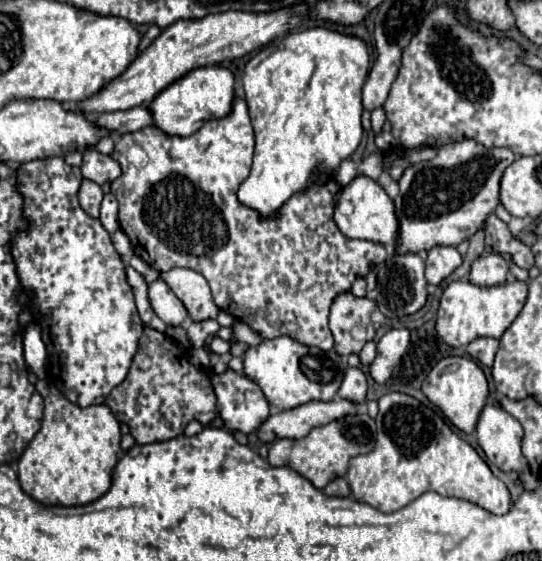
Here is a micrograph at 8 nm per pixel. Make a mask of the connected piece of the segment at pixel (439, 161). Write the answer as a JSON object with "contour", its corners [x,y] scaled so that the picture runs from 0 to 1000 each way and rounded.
{"contour":[[[854,250],[839,257],[825,257],[810,264],[799,285],[773,289],[766,296],[747,299],[736,317],[736,346],[729,349],[729,385],[736,396],[736,424],[729,449],[732,453],[773,453],[788,449],[799,439],[843,439],[847,431],[869,424],[880,410],[891,406],[891,392],[913,374],[921,364],[921,321],[928,299],[950,285],[950,275],[939,264],[891,264],[876,250]]]}

